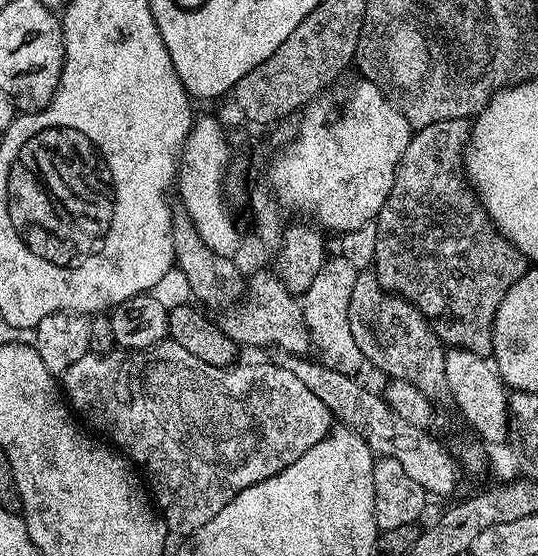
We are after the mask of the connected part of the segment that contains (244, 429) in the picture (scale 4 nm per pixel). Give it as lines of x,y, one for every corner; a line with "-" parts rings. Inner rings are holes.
166,340
146,350
127,351
117,348
114,349
113,353
106,355
87,353
79,360
75,360
75,364
68,366
64,374
60,375
59,382
63,387
63,394
68,405
78,415
81,413
94,426
94,428
92,427
94,431
109,429
110,439
108,438
108,441
124,457
128,458
130,463
143,475
144,481
147,483
148,493
151,495
152,501
165,523
166,531
170,535
192,536
199,528
203,528
203,524
207,524
207,520
211,520
219,512
223,512
226,504
235,500
235,496
239,496
239,492
283,472
283,468
295,464
295,460
299,460
299,456
303,456
303,452
307,452
312,446
322,442
331,433
330,410
324,406
323,400
319,396
315,396
315,393
311,392
302,380
299,380
299,377
288,365
276,366
273,362
257,362
254,366
241,365
237,364
230,368
203,364
203,360
191,356
191,352
187,352
187,348
183,348
180,341

